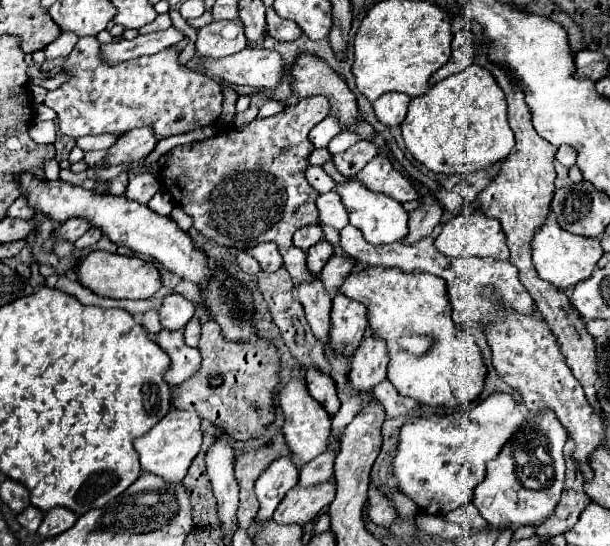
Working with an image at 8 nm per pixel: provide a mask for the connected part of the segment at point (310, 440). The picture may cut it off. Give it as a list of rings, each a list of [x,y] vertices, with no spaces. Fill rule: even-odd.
[[[292,376],[288,380],[288,384],[278,392],[278,402],[280,402],[280,410],[284,412],[284,418],[286,418],[282,432],[286,436],[290,452],[294,454],[294,464],[304,466],[306,462],[310,462],[312,458],[316,458],[318,454],[322,454],[326,450],[328,438],[330,438],[330,416],[320,406],[320,402],[312,398],[304,378]]]

